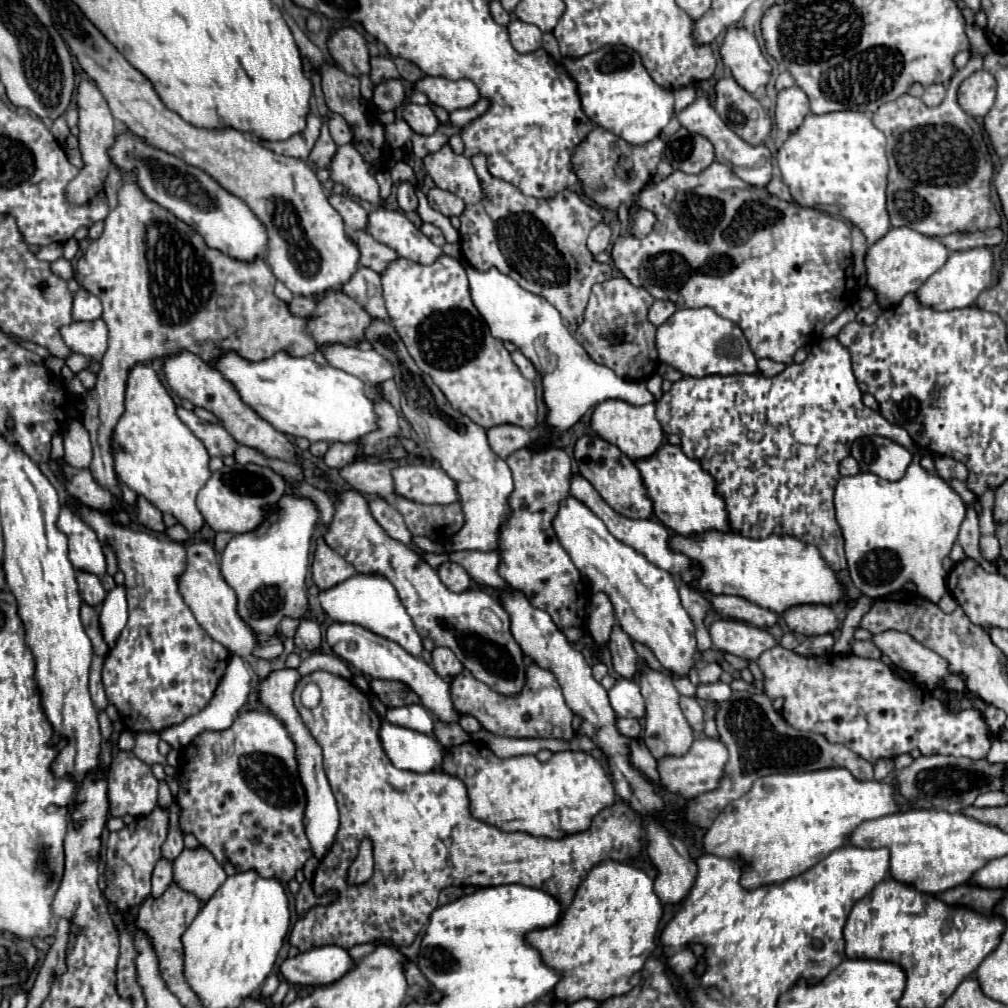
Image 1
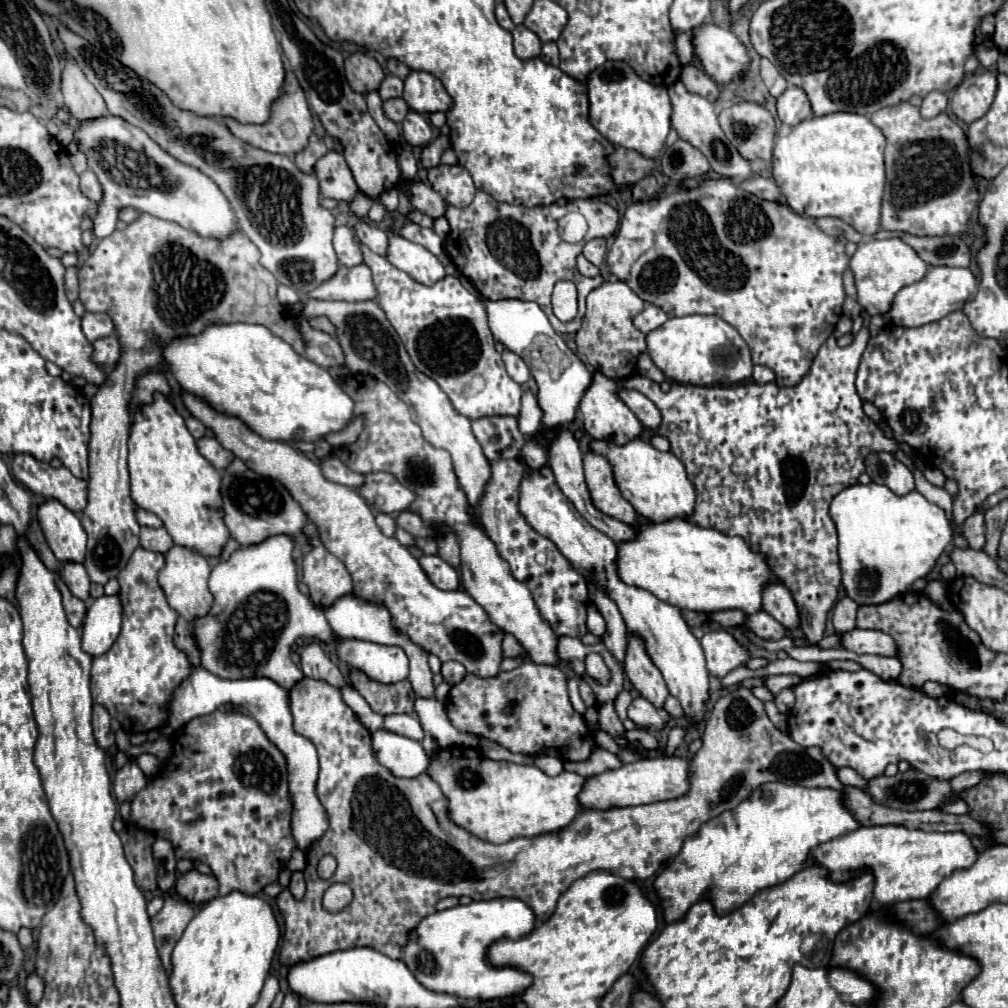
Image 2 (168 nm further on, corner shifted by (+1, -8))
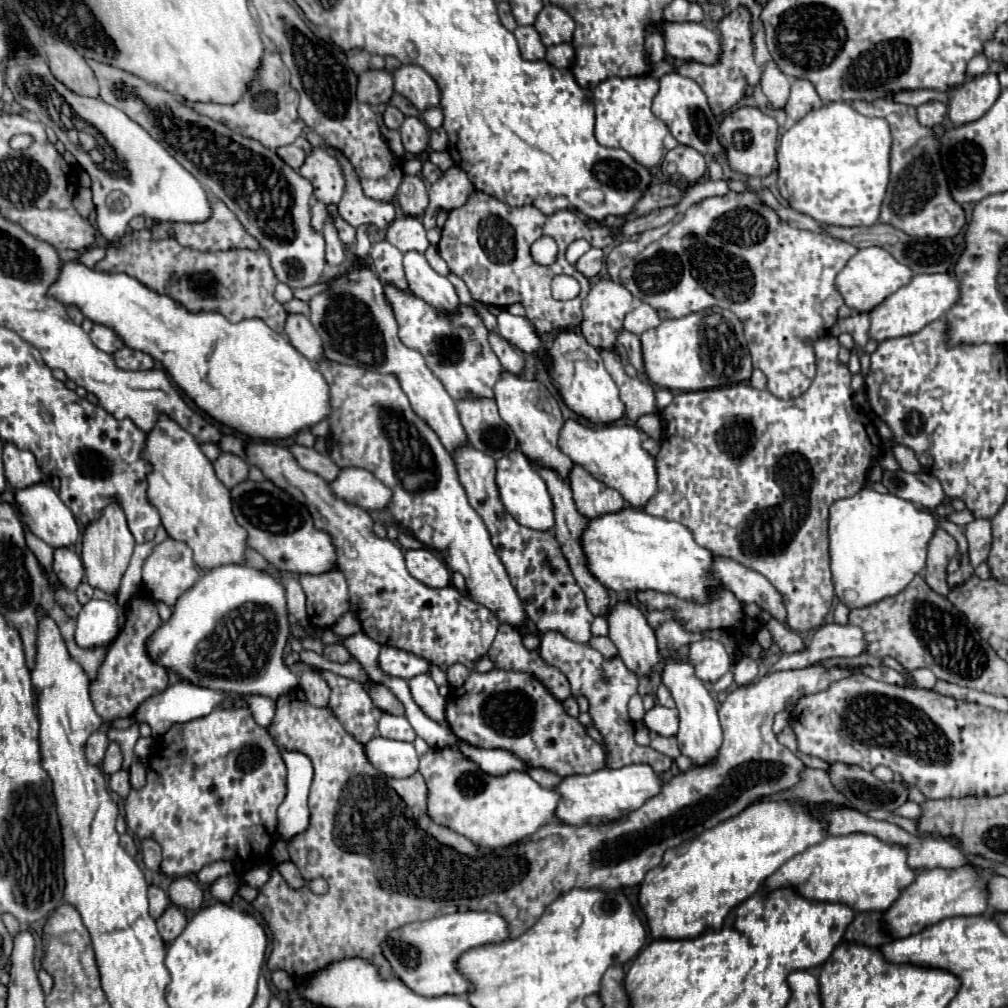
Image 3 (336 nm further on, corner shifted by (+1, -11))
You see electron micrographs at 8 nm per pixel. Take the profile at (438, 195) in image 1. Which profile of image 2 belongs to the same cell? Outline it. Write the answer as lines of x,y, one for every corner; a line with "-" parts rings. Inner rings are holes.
412,182
410,192
412,192
412,200
410,200
410,204
412,204
416,210
424,212
426,216
430,216
430,218
434,218
434,220
446,214
448,202
446,202
436,190
432,190
430,184
424,184
424,182

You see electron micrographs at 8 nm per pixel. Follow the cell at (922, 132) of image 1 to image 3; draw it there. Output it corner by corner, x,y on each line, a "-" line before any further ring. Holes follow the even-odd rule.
892,99
852,101
854,109
868,117
884,117
892,131
890,153
890,185
882,203
880,221
888,223
912,237
954,237
966,223
962,207
948,195
948,183
944,169
940,167
940,145
932,129
920,127
916,119
916,107
894,103

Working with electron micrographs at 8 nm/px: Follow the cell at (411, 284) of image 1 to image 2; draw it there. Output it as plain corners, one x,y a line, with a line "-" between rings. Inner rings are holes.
360,244
360,248
364,252
366,266
372,270
374,286
378,290
378,304
386,312
388,322
398,332
414,366
442,388
442,392
450,398
456,412
470,418
470,420
488,418
488,416
514,416
514,418
518,418
524,392
522,392
522,386
516,384
508,376
506,366
502,362
502,356
494,348
494,338
492,338
490,328
488,328
482,300
478,296
474,296
472,292
468,292
456,276
444,276
436,284
426,286
426,284
416,282
410,274
392,266
384,256
374,254
370,248
364,248
362,244

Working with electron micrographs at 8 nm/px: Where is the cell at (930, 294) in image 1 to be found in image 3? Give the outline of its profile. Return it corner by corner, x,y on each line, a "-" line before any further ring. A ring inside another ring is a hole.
936,273
936,275
914,275
912,281
904,287
900,287
896,293
892,293
884,303
876,305
870,315
870,339
876,343
882,343
886,339
904,337
920,331
928,323
944,317
948,309
960,299
960,287
956,279
948,273

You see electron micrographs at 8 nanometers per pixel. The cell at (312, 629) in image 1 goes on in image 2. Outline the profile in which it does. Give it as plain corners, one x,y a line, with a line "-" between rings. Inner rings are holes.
310,642
310,644
300,646
298,654
300,654
300,666
302,666
304,676
328,680
330,684
336,684
338,688
348,684
348,680
344,678
340,668
324,654
324,650
320,648
318,642

